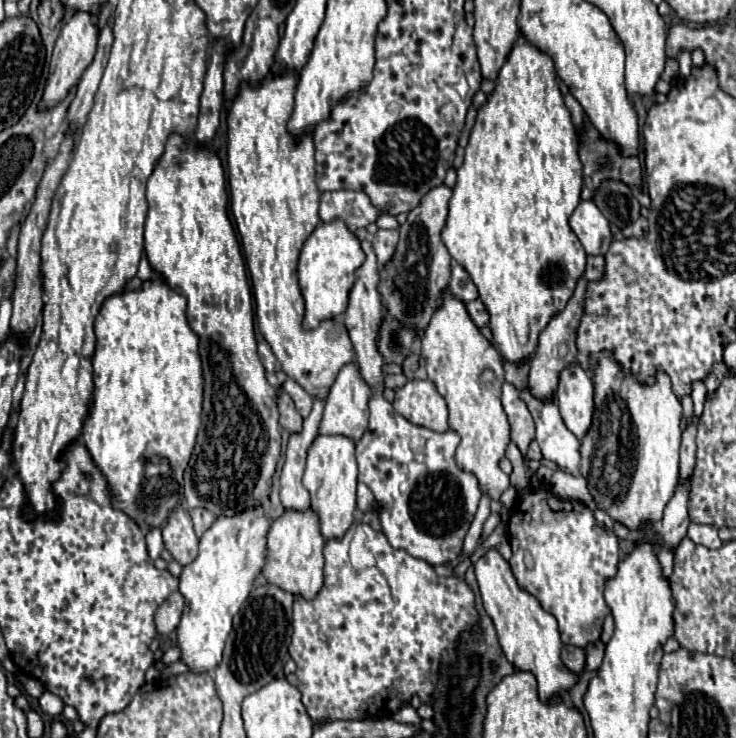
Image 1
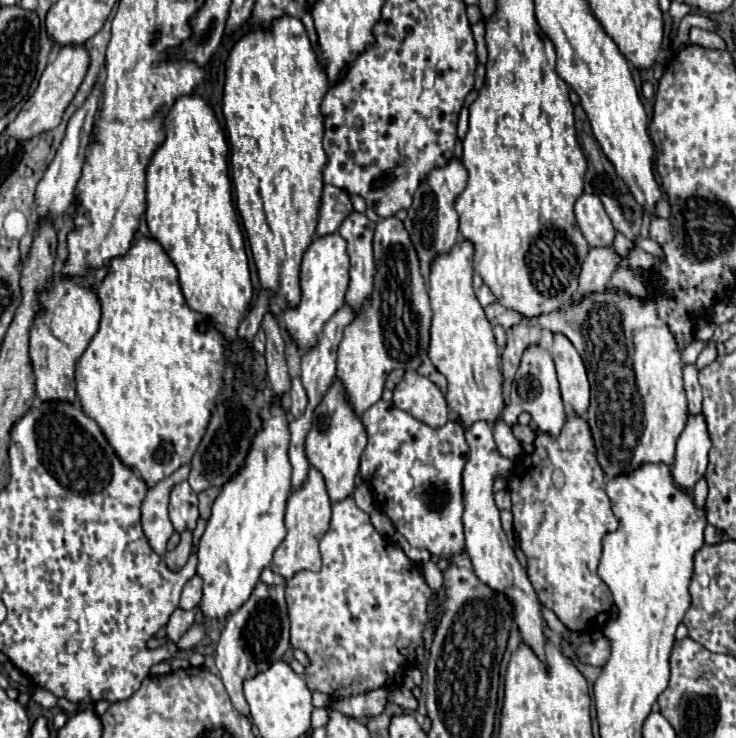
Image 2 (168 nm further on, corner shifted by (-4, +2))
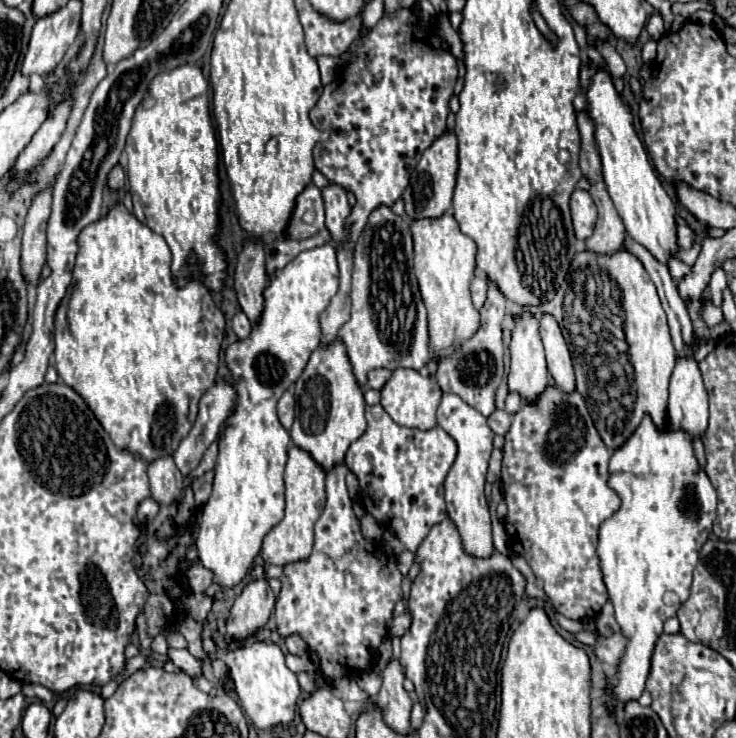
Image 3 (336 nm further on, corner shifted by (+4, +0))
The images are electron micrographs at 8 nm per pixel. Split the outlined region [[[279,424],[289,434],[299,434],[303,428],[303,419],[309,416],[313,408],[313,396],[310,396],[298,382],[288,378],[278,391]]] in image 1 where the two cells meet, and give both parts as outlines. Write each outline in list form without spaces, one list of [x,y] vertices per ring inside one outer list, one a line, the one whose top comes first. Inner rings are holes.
[[[290,378],[282,384],[281,389],[284,389],[284,391],[290,395],[300,416],[302,416],[303,419],[307,418],[314,405],[313,396],[310,396],[298,382]]]
[[[279,389],[277,402],[278,411],[280,411],[279,424],[281,429],[286,430],[289,434],[299,434],[303,428],[303,418],[296,410],[294,401],[284,389]]]

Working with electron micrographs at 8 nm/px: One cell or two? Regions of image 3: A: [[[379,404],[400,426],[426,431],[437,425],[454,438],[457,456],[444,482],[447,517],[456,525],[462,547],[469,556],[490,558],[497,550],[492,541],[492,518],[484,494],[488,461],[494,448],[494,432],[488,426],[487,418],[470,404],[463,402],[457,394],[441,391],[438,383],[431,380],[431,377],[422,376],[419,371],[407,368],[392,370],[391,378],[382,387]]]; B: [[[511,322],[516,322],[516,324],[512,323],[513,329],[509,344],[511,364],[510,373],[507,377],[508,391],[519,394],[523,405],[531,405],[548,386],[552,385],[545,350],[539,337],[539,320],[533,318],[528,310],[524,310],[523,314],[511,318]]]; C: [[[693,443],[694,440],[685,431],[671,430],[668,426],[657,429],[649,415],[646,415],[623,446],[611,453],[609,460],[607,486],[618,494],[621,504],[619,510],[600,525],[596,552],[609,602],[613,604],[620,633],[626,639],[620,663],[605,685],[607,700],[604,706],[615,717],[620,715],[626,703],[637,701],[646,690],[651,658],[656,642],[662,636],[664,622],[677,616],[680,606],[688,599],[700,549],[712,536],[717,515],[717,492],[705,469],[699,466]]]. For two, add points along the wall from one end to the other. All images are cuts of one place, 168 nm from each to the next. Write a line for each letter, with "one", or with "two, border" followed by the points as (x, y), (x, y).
A: two, border (441, 391), (436, 408), (437, 424)
B: one
C: one

